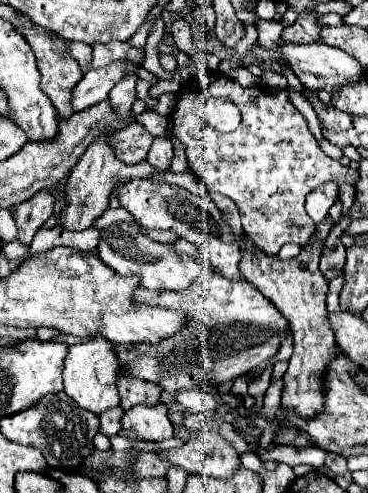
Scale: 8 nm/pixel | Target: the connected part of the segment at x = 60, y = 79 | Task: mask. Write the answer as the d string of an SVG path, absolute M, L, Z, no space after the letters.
M34 24L34 28L16 28L18 34L24 36L24 40L30 44L34 56L36 56L36 64L38 64L38 70L42 74L42 80L40 80L40 90L50 98L52 106L60 112L60 116L68 118L72 114L72 106L70 106L70 90L76 86L76 82L80 82L82 78L82 70L78 66L78 62L70 56L70 46L66 40L62 38L56 38L52 36L48 30L40 28Z

